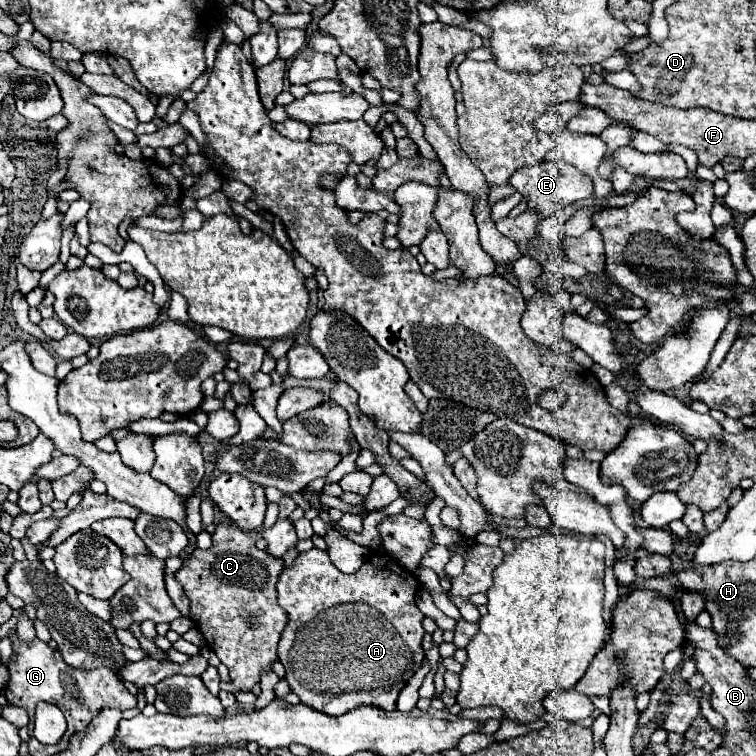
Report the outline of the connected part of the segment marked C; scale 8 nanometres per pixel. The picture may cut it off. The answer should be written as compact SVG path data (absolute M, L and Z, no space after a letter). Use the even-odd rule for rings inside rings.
M217 526L217 532L213 534L213 544L211 544L211 548L207 548L207 550L195 548L195 552L193 552L193 554L183 562L183 566L175 572L175 580L183 586L187 598L191 600L191 618L193 618L195 626L201 630L201 634L203 634L203 638L205 638L205 644L207 644L207 646L219 656L219 660L229 668L231 680L229 680L229 684L223 684L223 690L227 690L227 692L251 692L253 686L257 686L257 684L261 682L263 672L269 672L269 670L271 670L271 664L277 660L277 642L279 642L281 632L283 632L283 628L285 628L285 624L287 624L287 614L283 612L283 608L279 608L277 596L275 596L275 584L277 584L277 580L279 580L281 568L283 568L283 560L275 560L275 558L267 556L267 552L257 550L257 548L255 548L255 540L253 540L251 536L247 536L247 532L241 532L241 530L235 528L235 526Z

